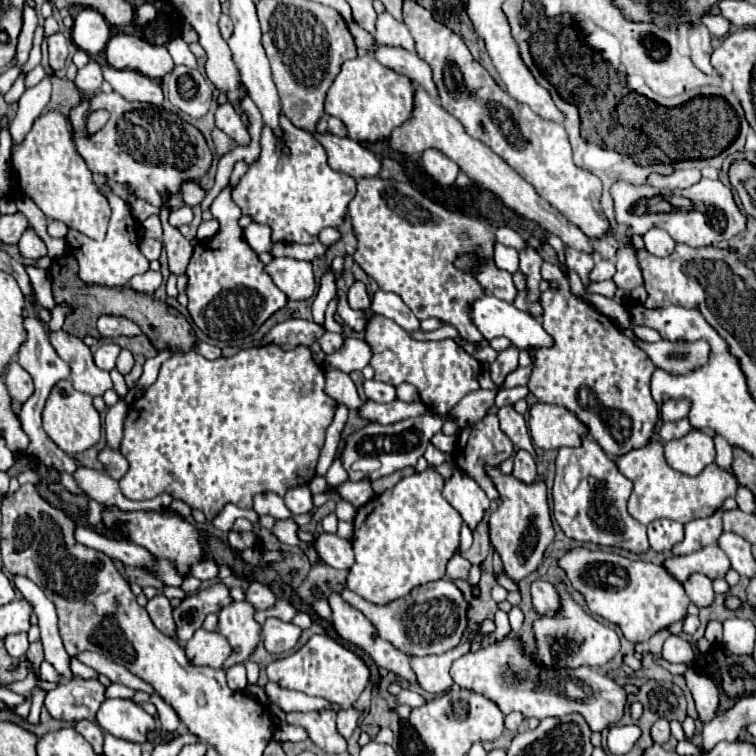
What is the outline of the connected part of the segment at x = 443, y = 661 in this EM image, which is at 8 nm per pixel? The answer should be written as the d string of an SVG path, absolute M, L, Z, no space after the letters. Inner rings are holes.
M469 643L463 647L455 647L443 655L429 655L429 657L411 657L411 669L415 671L417 683L427 691L427 693L437 693L441 695L453 685L451 679L451 663L465 655L469 649Z

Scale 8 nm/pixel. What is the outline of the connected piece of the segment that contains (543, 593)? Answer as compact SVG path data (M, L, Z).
M543 579L533 581L531 599L533 599L533 607L539 615L551 615L551 611L559 609L559 597L555 595L555 587L549 581L543 581Z

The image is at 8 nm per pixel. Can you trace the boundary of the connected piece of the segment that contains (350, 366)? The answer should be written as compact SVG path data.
M345 339L343 347L335 351L335 355L325 357L325 367L327 369L339 369L345 373L357 371L367 367L371 361L371 349L363 339Z

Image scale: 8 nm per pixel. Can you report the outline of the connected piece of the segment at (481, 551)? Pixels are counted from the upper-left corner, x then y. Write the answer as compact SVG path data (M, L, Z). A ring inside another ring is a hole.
M481 521L473 531L473 545L467 551L459 551L459 555L471 561L473 565L481 565L487 553L489 553L489 533L487 533L487 523Z

